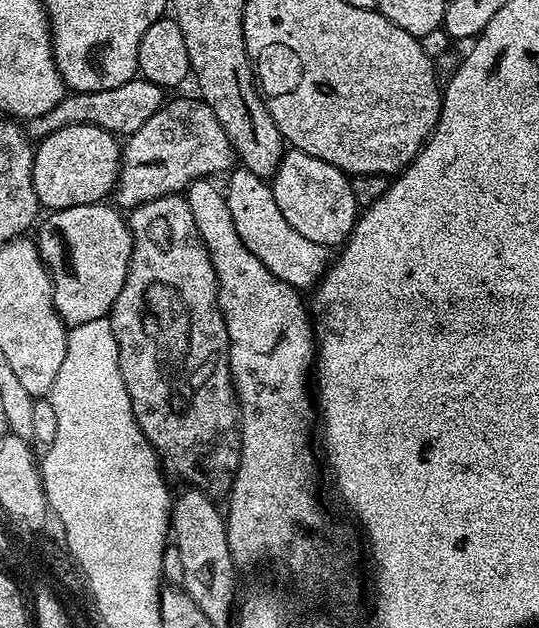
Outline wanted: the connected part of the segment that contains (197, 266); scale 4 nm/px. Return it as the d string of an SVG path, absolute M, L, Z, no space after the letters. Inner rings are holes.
M183 193L178 194L163 194L161 198L155 198L149 202L143 202L141 206L136 207L131 211L126 218L130 232L132 233L132 259L128 265L128 271L126 272L126 280L122 284L122 292L118 292L118 300L114 300L112 305L112 313L110 315L110 321L114 328L114 340L118 342L118 364L122 368L122 380L126 384L126 392L130 392L130 400L132 401L132 407L134 408L134 416L138 420L138 428L146 436L146 440L156 450L156 457L160 460L160 465L165 471L168 470L176 478L181 478L184 484L187 484L192 488L199 488L205 492L211 491L211 486L216 486L223 480L224 474L231 476L236 473L238 464L240 463L240 428L238 425L238 407L236 404L236 388L232 381L232 373L230 372L230 360L228 359L228 333L226 332L226 324L224 323L224 317L220 311L220 300L218 297L218 287L216 284L216 273L212 267L212 261L210 256L206 252L206 244L202 240L202 236L198 232L198 224L194 224L194 216L190 212L190 204L187 197Z

